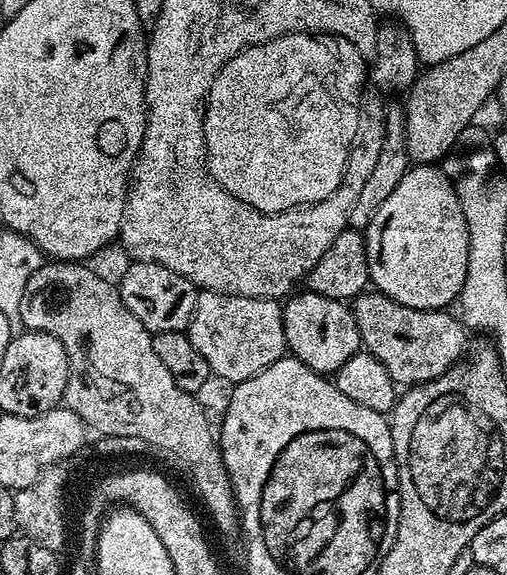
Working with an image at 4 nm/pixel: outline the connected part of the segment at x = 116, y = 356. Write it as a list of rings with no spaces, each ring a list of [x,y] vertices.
[[[48,260],[25,284],[21,299],[21,319],[24,330],[53,335],[65,347],[65,355],[71,370],[65,383],[62,404],[71,409],[83,420],[84,425],[95,429],[103,437],[136,437],[154,445],[156,450],[172,453],[187,468],[201,500],[207,504],[211,521],[231,537],[240,532],[241,518],[239,504],[235,502],[235,492],[229,479],[229,471],[223,462],[216,430],[211,429],[211,421],[203,410],[200,398],[189,391],[181,391],[165,368],[165,363],[157,356],[153,347],[153,335],[125,307],[118,288],[104,283],[98,275],[93,275],[85,263],[77,261]]]

